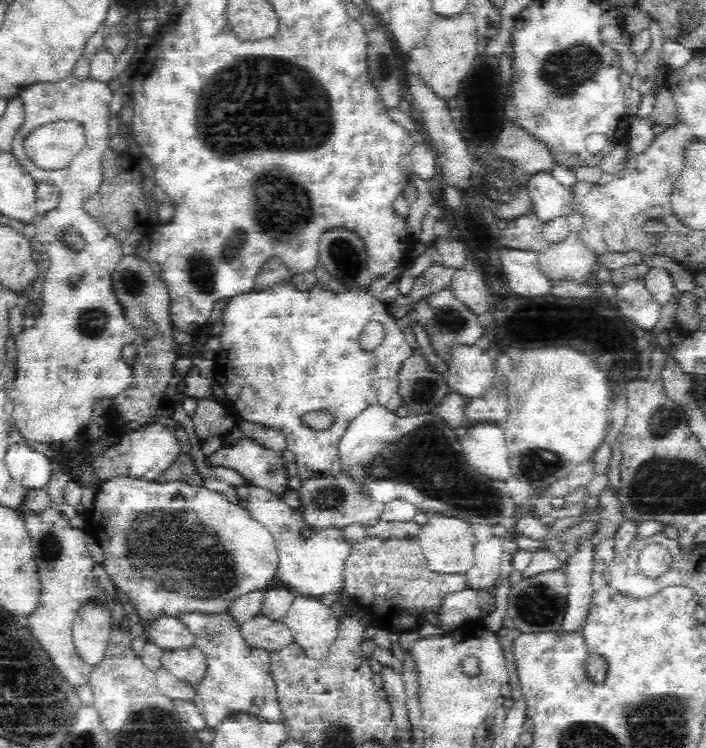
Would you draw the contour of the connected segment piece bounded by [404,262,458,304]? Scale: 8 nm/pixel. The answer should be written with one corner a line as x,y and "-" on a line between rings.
434,262
426,272
422,272
416,280
414,280
414,288
408,296
412,304
422,304
422,302
430,302
434,298
434,294
440,294
442,290
448,290
454,274
458,270
450,270
446,266
442,266
440,262

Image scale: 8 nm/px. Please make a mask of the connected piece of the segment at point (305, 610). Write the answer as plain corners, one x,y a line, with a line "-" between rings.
296,594
284,622
294,644
300,646
304,656
312,662
326,658
338,638
338,620
320,598

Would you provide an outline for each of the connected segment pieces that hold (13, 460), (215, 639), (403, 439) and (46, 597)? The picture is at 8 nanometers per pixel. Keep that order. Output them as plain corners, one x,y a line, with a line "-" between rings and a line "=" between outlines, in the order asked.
10,442
6,450
6,468
14,482
22,484
26,490
36,490
50,482
54,468
46,456
28,448
26,442
=
228,612
226,614
218,614
218,616
206,616
206,614
176,614
178,622
186,624
186,628
196,636
196,644
194,648
196,650
202,650
208,658
208,672
206,672
206,678
202,680
202,684
196,690
196,698
198,698
198,704
202,708
202,714
208,722
208,728
216,730
218,726
222,726
222,722
226,722
228,718
234,718
238,714
248,714
252,718
258,718
262,722
274,722
274,724
284,724
288,726
286,722
286,714
282,710
282,702
278,698
278,686
274,682
274,676
272,676
272,656
268,652
262,652
262,650
254,650
250,648
244,638
242,638
242,632
240,632
240,624
236,624
=
370,406
358,418
354,418
354,422
350,422
346,434
340,440
338,454
340,454
342,472
354,472
356,480
366,482
372,498
384,504
392,500
406,500
428,516
440,512
448,518
460,518
468,522
470,526
486,524
486,526
498,528
502,520
512,518
516,514
514,496
506,490
504,482
484,478
476,474
474,470
470,470
470,466
466,466
460,438
462,438
462,432
456,432
454,428
450,428
434,412
428,412
428,414
414,412
410,416
396,416
396,412
390,412
382,406
=
48,506
40,512
22,508
22,522
26,526
26,534
32,540
34,556
38,562
40,578
42,578
42,604
38,612
30,616
30,632
40,640
42,648
50,654
50,660
56,664
60,674
64,674
66,682
76,690
90,684
92,666
86,666
72,644
72,622
76,620
82,606
104,606
112,608
114,600
100,588
98,578
94,576
94,566
98,566
88,552
88,530
76,530
70,526
70,520

